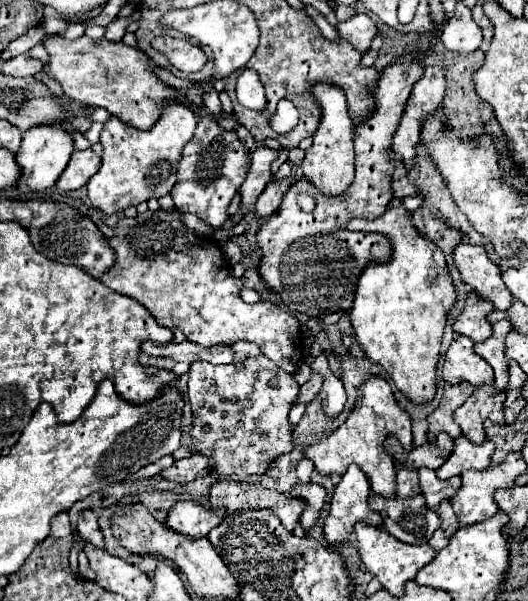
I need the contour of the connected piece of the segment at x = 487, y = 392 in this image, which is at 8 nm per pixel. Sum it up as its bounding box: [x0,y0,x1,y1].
[454,385,504,445]

